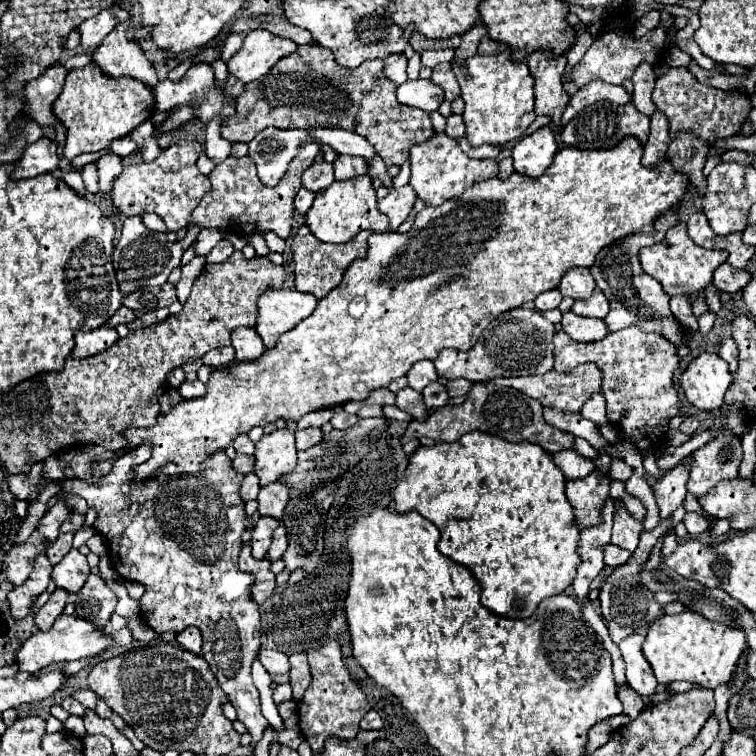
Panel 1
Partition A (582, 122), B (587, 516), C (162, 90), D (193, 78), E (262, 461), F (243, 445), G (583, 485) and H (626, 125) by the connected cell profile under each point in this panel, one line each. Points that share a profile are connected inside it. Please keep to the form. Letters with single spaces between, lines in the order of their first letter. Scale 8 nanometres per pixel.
A H
B G
C D
E
F

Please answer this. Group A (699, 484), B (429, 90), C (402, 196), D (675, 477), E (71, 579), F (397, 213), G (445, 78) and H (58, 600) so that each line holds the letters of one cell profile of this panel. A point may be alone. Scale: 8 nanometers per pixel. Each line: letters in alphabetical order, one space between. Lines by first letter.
A
B
C F
D
E
G
H

